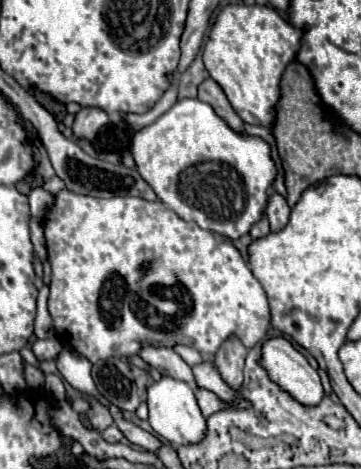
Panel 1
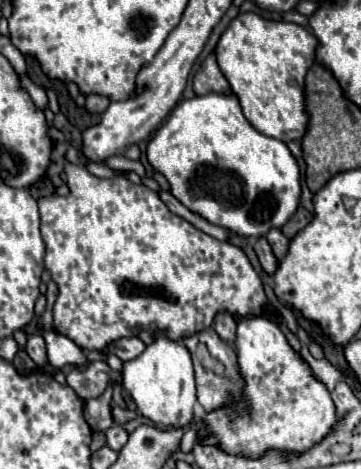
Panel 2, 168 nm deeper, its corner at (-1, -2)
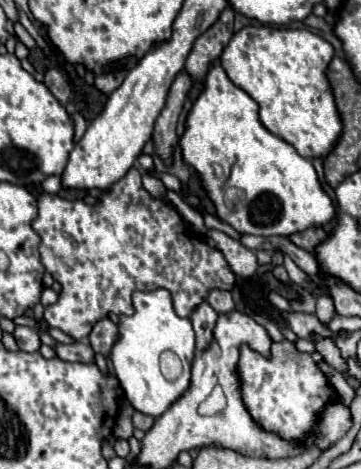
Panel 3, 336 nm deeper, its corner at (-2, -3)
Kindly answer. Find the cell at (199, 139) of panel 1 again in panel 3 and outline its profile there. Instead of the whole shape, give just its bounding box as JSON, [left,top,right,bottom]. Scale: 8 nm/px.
[180,59,338,237]

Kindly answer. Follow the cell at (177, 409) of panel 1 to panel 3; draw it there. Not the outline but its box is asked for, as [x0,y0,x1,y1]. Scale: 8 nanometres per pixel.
[110,289,194,417]

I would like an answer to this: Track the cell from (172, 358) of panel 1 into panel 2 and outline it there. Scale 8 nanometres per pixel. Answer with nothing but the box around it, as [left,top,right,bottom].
[107,338,147,362]

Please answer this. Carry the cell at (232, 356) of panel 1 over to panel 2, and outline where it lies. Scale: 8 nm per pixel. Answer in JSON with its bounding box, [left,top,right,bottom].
[215,314,237,344]

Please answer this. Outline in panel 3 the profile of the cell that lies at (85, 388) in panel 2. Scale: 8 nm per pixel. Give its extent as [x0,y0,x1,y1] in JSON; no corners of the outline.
[54,341,94,363]

